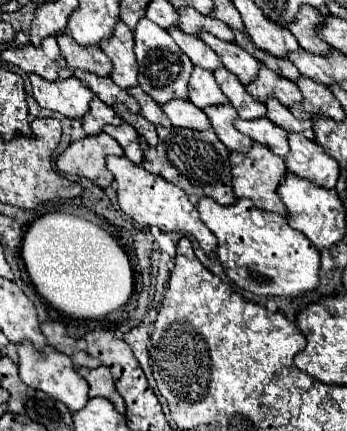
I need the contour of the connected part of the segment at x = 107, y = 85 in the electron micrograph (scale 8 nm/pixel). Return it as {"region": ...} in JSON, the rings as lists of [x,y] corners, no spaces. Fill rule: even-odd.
{"region":[[[74,70],[74,76],[80,78],[104,104],[108,106],[114,106],[116,102],[126,102],[128,104],[128,94],[126,90],[114,86],[114,82],[110,80],[110,76],[96,76],[96,74],[90,74],[90,72],[82,72],[82,70]]]}

